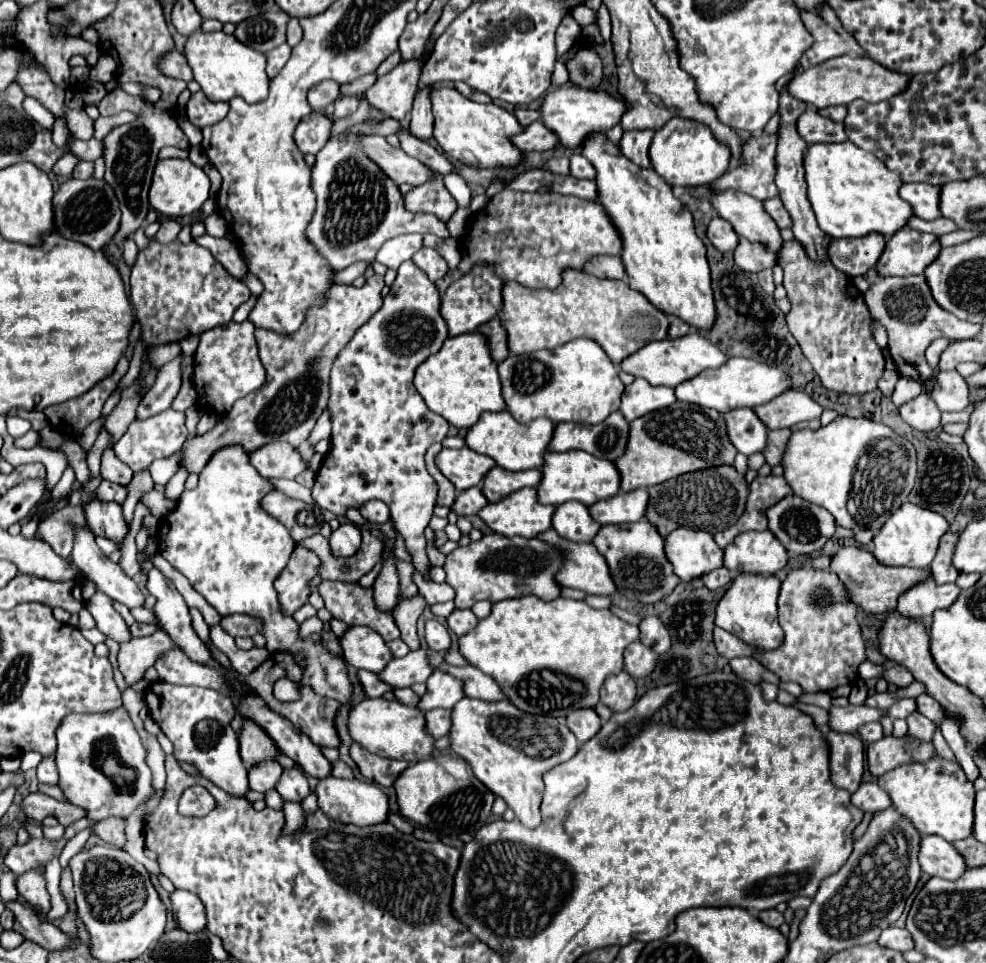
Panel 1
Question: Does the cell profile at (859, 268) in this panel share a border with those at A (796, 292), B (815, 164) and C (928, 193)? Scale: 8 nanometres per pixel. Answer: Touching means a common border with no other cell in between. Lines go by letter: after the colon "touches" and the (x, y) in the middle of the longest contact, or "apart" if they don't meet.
A: touches (838, 269)
B: touches (861, 236)
C: apart

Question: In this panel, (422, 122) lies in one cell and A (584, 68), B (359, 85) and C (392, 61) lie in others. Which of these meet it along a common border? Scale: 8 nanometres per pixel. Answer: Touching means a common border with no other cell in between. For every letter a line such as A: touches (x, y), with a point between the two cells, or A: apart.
A: apart
B: apart
C: apart

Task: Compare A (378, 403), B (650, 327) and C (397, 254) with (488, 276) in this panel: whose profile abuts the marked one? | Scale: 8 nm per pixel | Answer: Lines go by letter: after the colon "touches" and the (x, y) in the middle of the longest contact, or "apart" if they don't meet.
A: touches (443, 318)
B: touches (501, 299)
C: apart

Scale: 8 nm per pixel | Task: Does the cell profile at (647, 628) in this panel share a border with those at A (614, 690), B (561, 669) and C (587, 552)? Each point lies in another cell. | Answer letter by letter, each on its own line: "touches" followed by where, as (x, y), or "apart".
A: apart
B: touches (639, 633)
C: apart

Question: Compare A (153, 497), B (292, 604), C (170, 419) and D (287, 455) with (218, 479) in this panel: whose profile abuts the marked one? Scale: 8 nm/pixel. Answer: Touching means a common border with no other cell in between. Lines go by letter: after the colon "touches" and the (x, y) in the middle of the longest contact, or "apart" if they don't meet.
A: touches (171, 510)
B: touches (277, 590)
C: apart
D: touches (256, 469)

